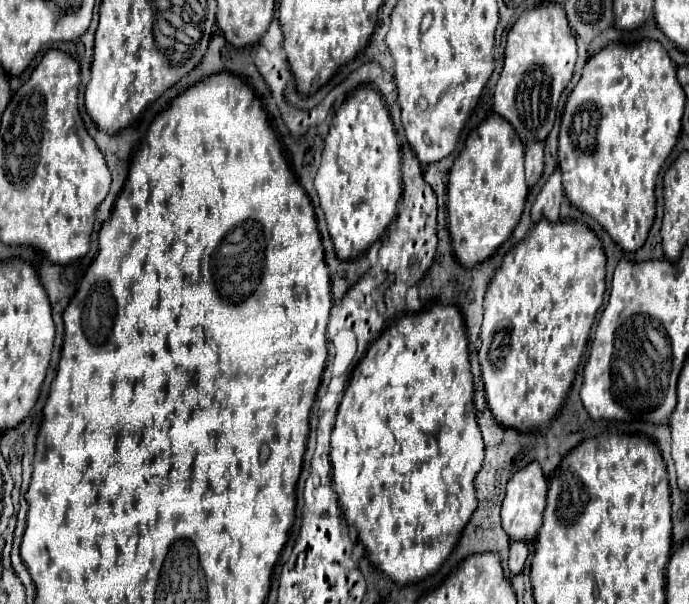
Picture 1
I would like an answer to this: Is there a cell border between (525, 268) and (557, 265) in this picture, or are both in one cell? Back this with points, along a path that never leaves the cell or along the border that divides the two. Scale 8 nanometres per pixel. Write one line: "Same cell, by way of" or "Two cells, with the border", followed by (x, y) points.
Same cell, by way of (553, 261)

